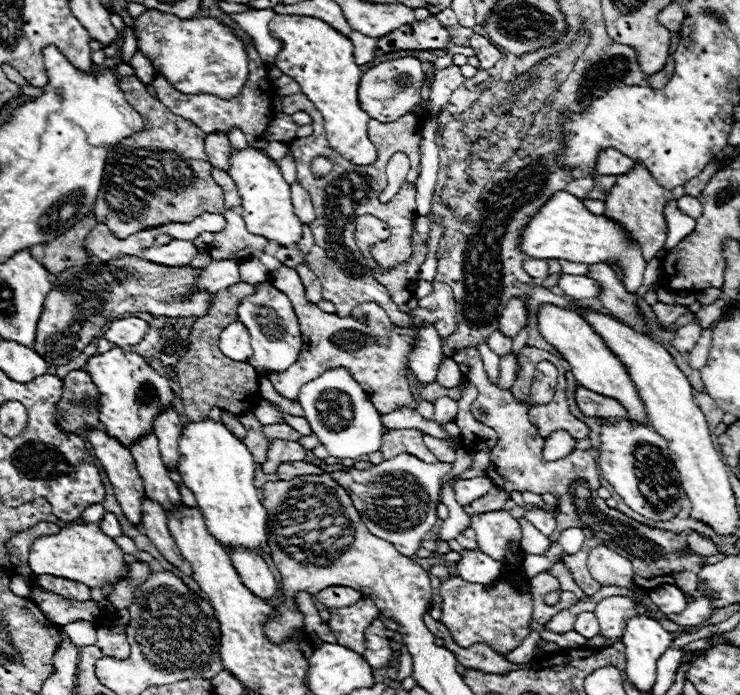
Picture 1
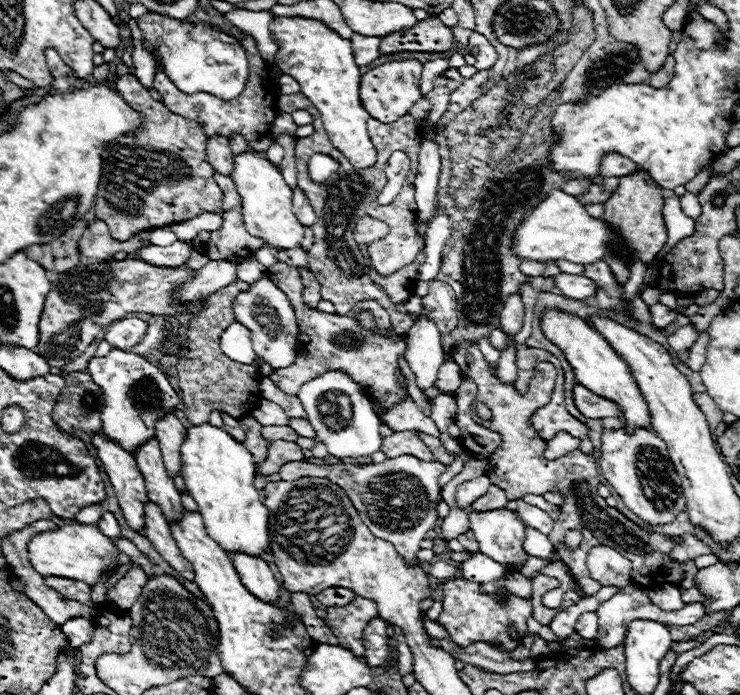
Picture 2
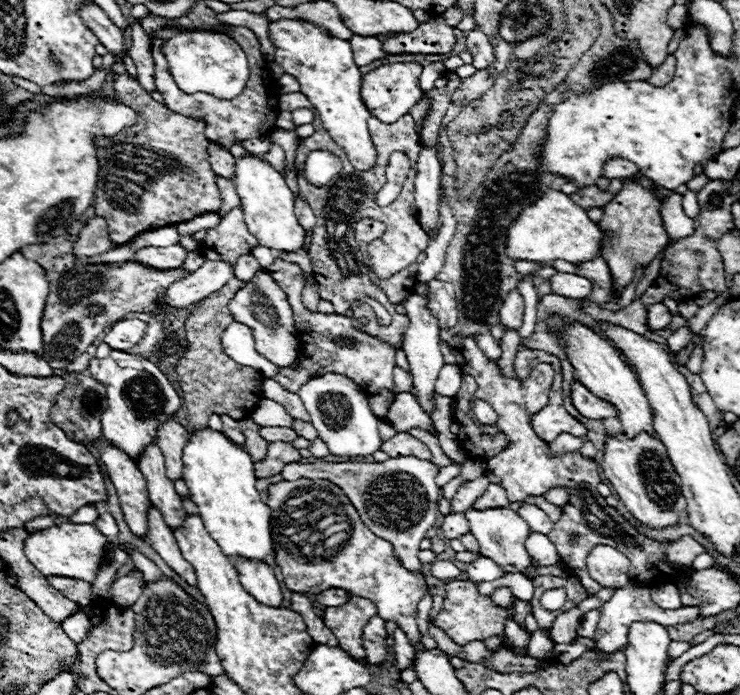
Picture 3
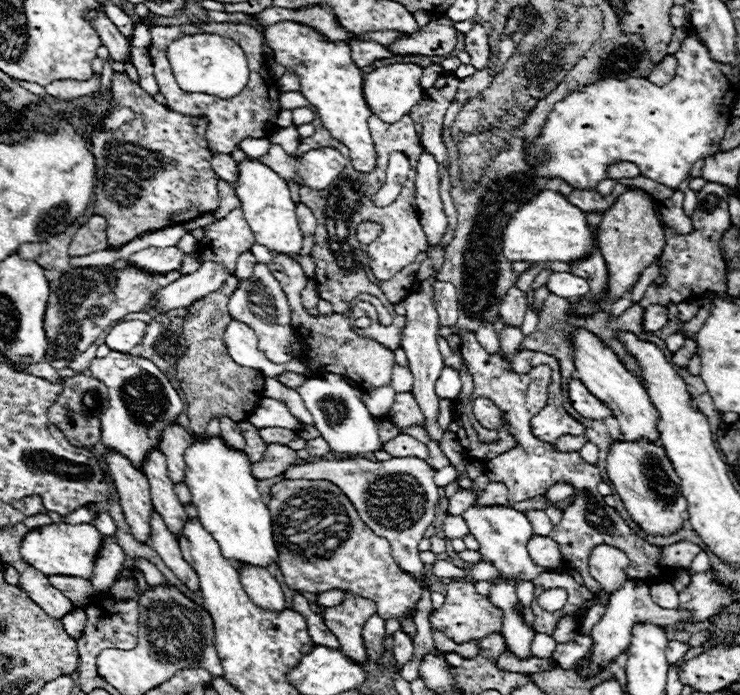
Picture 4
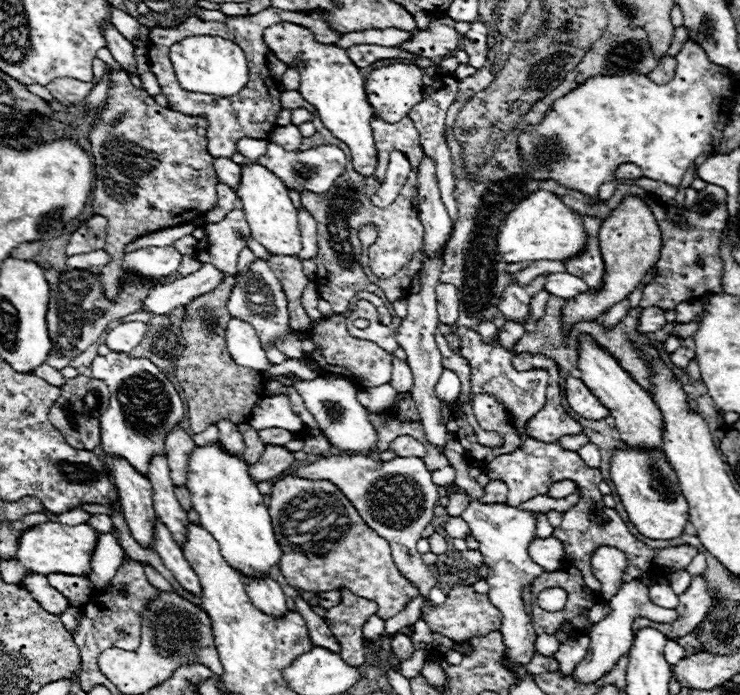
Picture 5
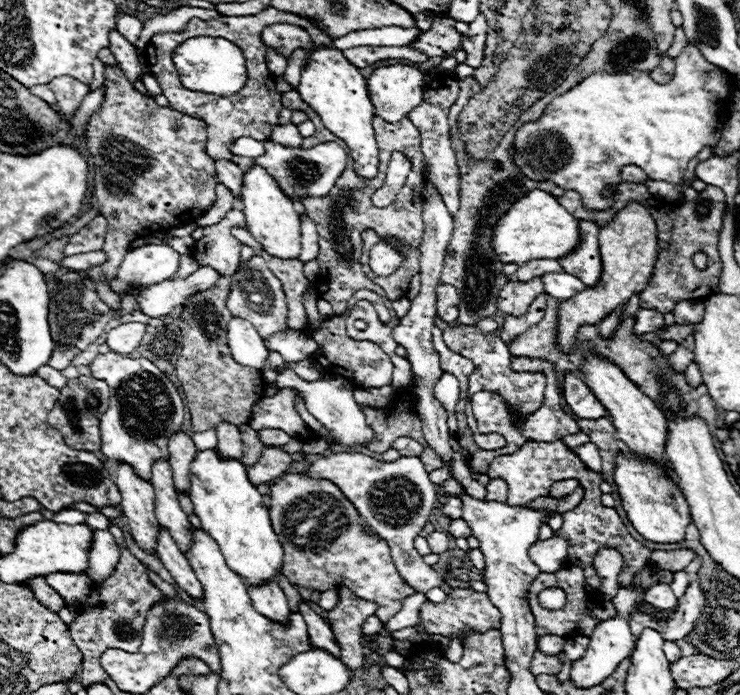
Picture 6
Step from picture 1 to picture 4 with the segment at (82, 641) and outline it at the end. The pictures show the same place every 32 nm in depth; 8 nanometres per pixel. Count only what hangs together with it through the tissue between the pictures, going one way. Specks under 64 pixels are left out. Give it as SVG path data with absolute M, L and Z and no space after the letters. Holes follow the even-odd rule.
M74 608L66 616L62 616L62 624L64 624L64 628L68 630L68 634L72 638L80 636L80 630L82 630L84 622L86 622L86 614L84 614L82 608Z

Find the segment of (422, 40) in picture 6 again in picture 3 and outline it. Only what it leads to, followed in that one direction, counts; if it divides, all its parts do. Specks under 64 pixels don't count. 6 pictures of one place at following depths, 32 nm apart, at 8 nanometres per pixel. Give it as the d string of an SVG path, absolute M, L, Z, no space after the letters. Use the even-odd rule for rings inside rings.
M430 18L412 34L396 34L382 48L388 54L450 54L456 46L454 28L444 18Z

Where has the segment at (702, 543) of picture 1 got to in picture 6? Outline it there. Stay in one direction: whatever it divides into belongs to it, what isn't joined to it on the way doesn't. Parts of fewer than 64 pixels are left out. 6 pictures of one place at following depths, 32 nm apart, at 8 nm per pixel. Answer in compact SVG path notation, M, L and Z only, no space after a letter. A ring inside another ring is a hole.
M656 550L650 556L650 566L654 570L684 570L684 566L688 566L694 558L692 550L674 550L674 552L664 552L664 550Z

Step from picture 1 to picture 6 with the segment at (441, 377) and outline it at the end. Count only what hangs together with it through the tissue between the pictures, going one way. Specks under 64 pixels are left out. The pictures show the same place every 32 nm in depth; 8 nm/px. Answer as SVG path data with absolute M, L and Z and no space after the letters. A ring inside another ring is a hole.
M442 374L440 380L434 386L434 396L440 400L440 404L446 408L448 414L447 424L450 433L457 431L456 406L458 406L458 394L460 394L460 386L458 380L454 376Z

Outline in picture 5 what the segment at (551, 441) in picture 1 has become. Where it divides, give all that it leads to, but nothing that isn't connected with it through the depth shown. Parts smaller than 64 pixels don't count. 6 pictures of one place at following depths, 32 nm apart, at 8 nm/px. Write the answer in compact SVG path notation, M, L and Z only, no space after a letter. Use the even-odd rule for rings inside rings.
M576 434L576 436L564 436L564 438L560 438L558 440L566 450L578 450L578 448L582 448L584 444L588 444L590 440L588 440L588 436L586 434Z

